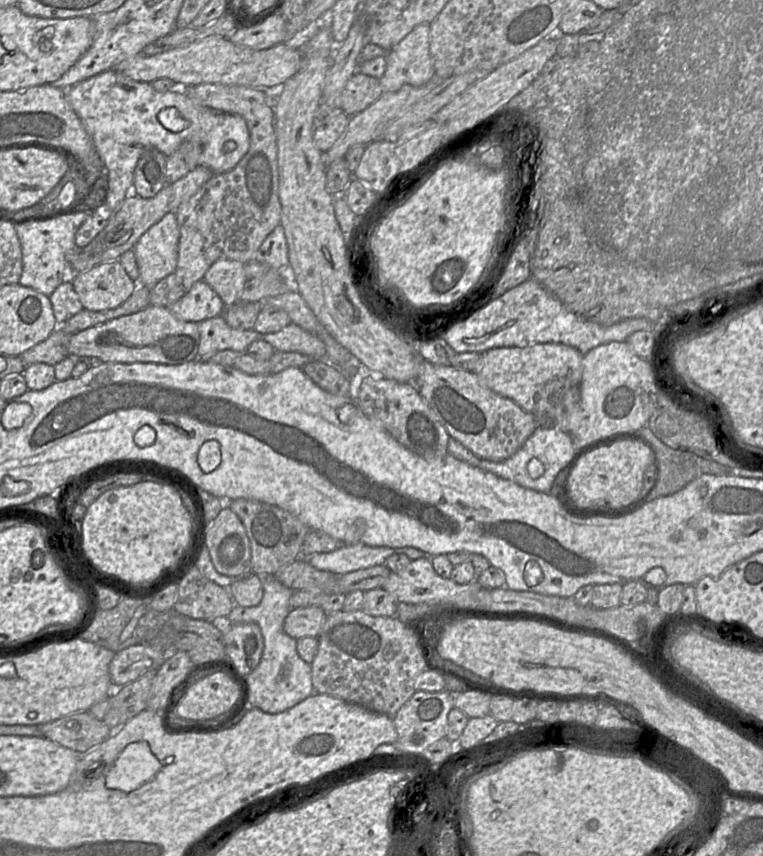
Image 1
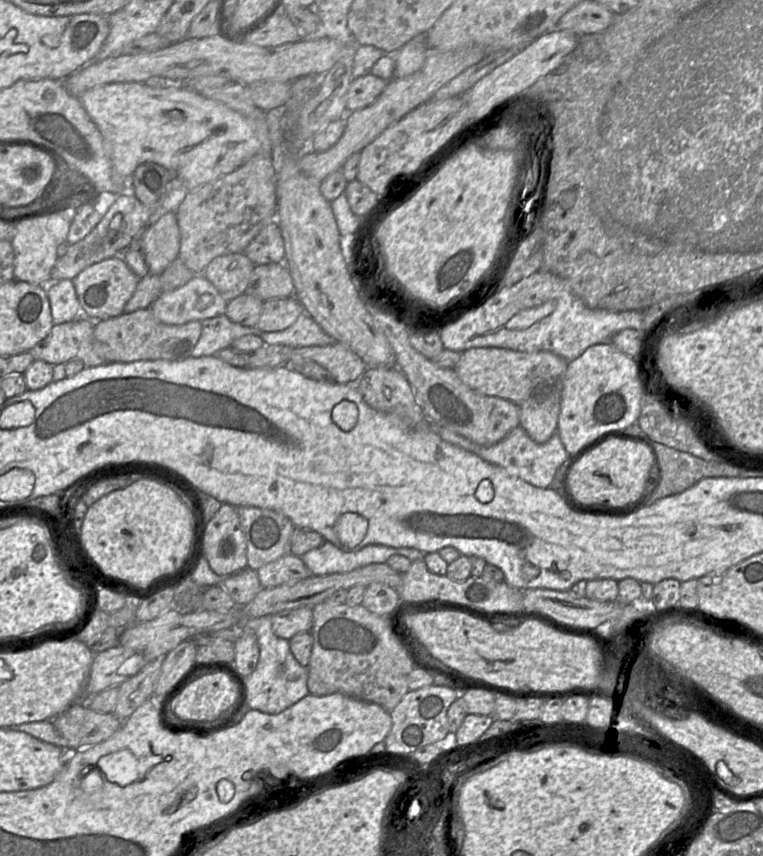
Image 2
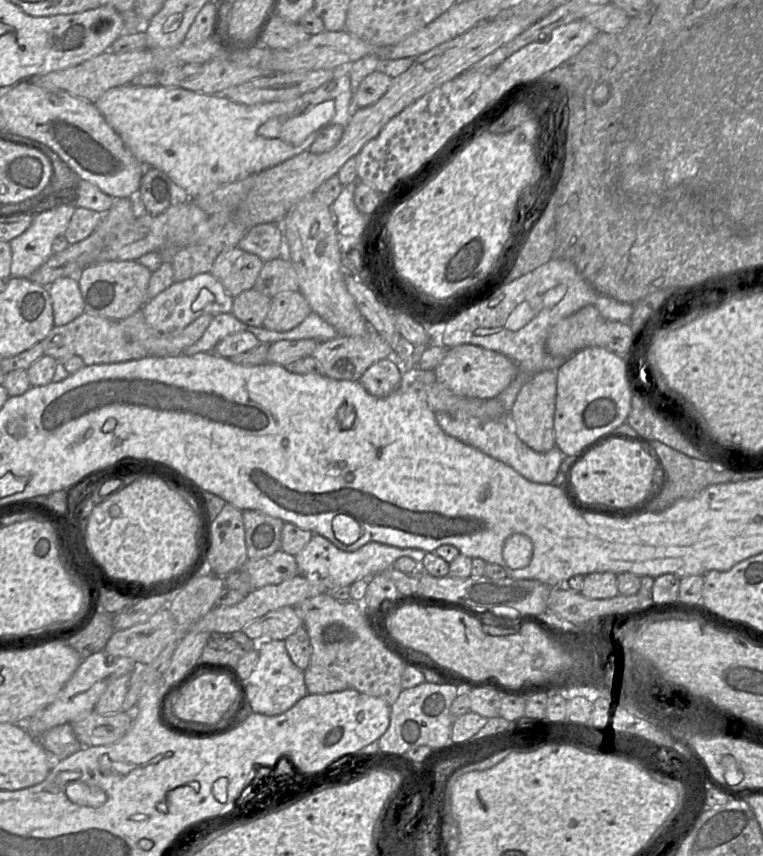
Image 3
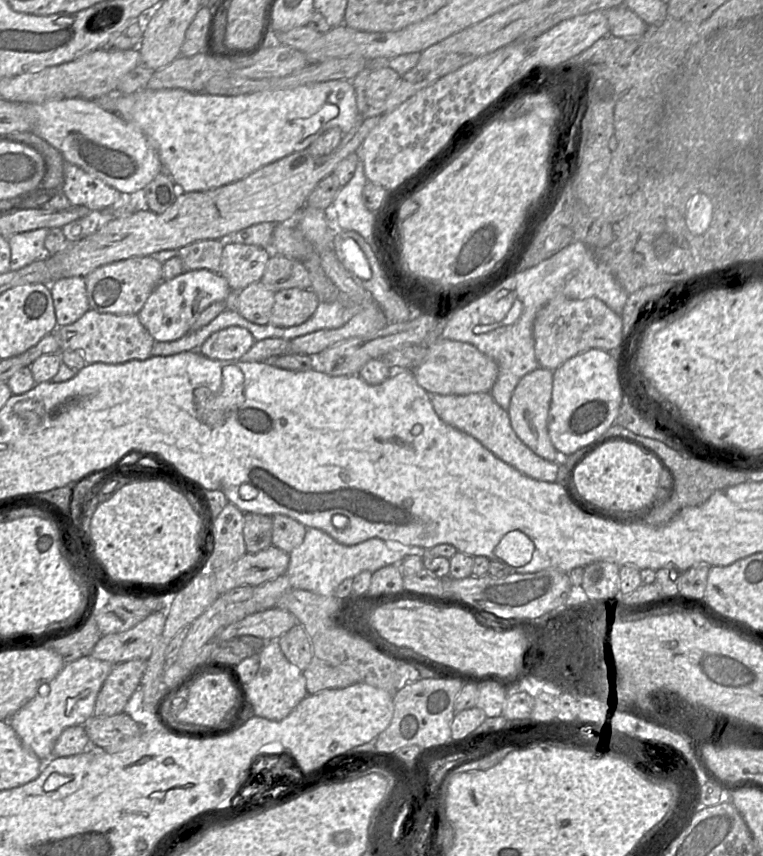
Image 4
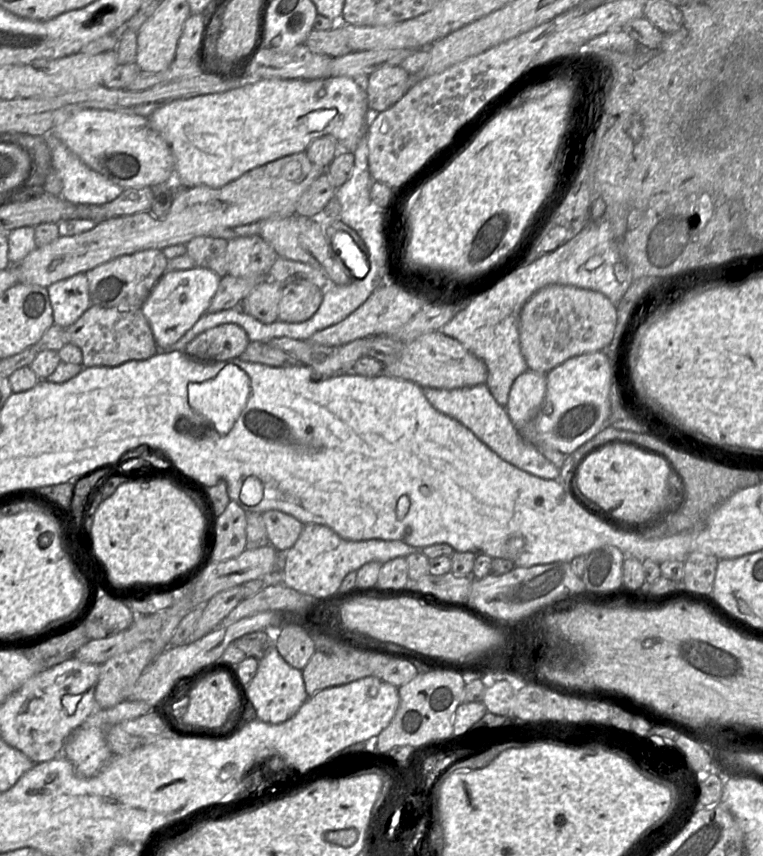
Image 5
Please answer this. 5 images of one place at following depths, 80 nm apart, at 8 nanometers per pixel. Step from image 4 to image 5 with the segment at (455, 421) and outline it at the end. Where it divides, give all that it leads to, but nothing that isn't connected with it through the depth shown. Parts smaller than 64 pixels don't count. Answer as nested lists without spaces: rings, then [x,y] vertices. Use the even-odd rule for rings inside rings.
[[[485,384],[457,389],[425,387],[422,388],[422,391],[428,402],[436,410],[460,422],[507,463],[545,480],[559,478],[559,468],[547,460],[534,445],[520,436],[512,424],[506,408],[495,401]]]

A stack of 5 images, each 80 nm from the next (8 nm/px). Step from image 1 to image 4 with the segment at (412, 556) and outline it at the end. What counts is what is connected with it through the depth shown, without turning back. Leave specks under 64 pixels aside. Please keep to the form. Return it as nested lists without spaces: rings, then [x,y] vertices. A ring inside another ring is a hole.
[[[307,528],[303,542],[289,553],[286,575],[293,589],[307,590],[319,595],[334,595],[336,588],[346,578],[353,578],[362,571],[374,573],[382,567],[398,564],[406,556],[426,556],[426,550],[429,549],[380,538],[344,545],[320,529]]]

